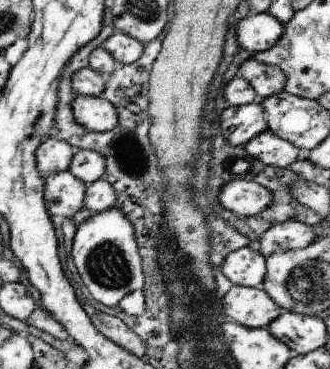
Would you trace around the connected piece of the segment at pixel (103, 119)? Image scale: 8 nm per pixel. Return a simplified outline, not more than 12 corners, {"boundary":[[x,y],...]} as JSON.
{"boundary":[[77,96],[70,106],[77,123],[90,132],[118,124],[107,98]]}

